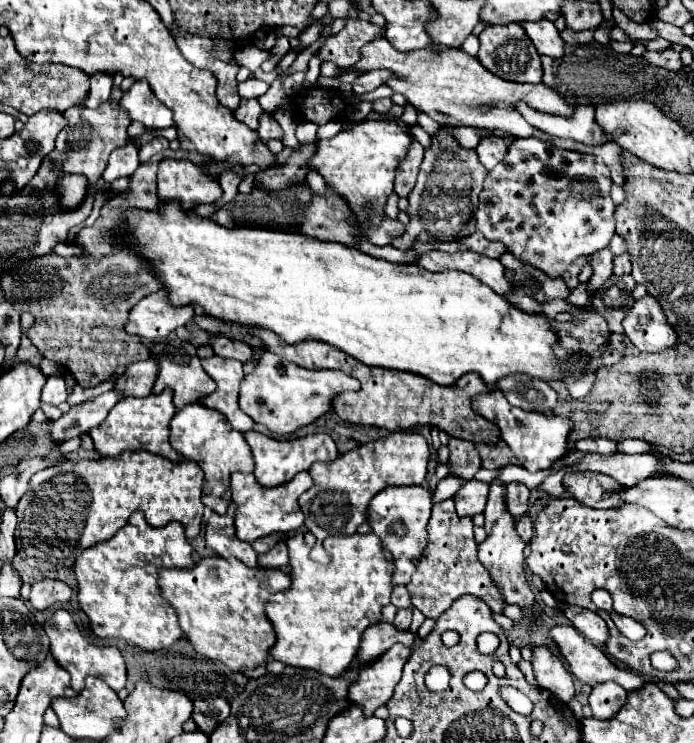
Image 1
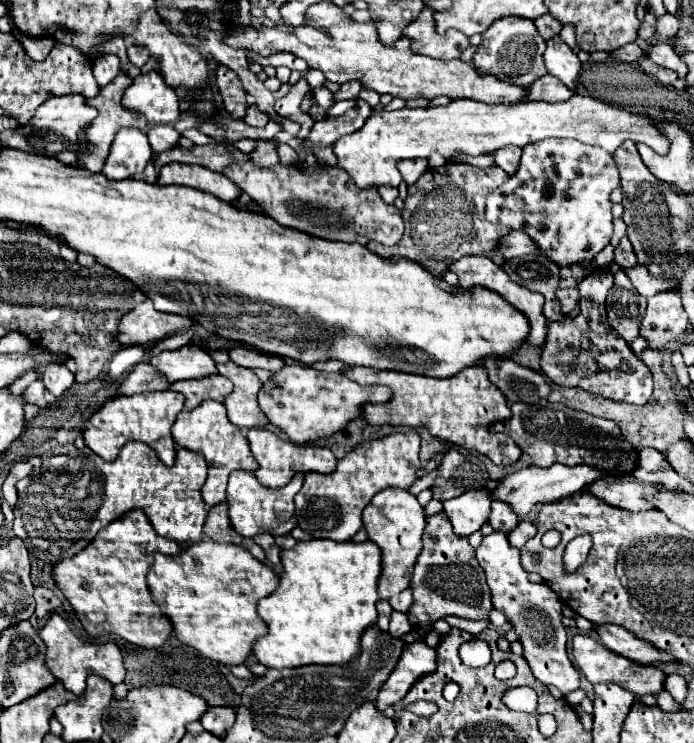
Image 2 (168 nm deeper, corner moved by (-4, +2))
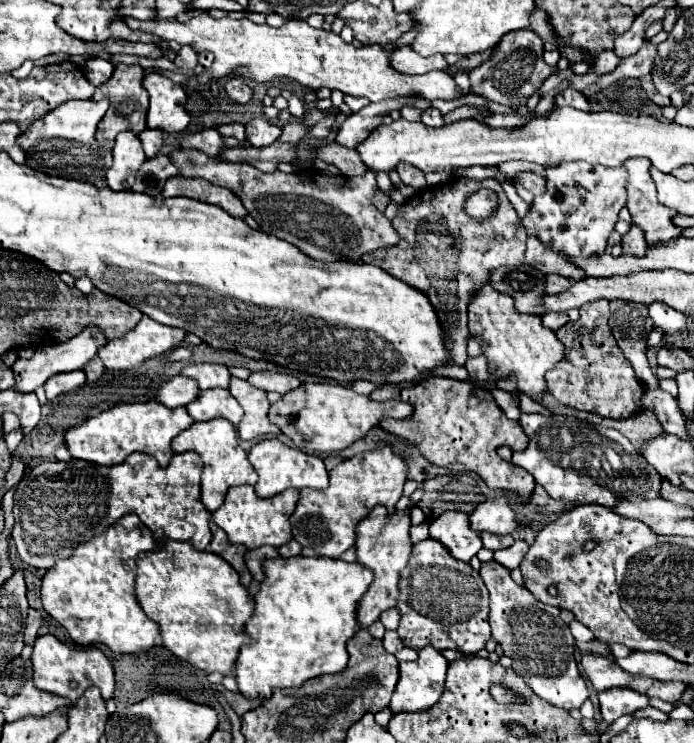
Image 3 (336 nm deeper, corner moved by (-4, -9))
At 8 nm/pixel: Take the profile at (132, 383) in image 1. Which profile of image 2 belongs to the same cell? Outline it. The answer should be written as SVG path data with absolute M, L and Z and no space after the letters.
M186 344L174 352L160 352L150 360L156 372L166 376L168 382L186 380L186 378L204 378L216 374L214 360L208 352L196 344Z

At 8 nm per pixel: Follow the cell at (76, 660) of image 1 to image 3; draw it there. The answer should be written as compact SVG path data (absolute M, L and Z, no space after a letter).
M42 635L34 643L34 651L32 651L30 659L32 659L32 671L34 671L32 681L42 691L50 691L54 695L66 697L72 703L92 685L102 691L104 701L108 701L112 697L112 693L114 693L114 669L112 669L112 663L96 647L72 649L72 647L60 643L54 635Z

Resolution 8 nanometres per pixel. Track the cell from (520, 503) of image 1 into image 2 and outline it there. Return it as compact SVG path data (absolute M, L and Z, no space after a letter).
M492 500L492 512L488 522L492 524L494 530L502 530L502 532L510 532L516 528L518 524L518 514L512 510L510 504L502 502L502 500Z

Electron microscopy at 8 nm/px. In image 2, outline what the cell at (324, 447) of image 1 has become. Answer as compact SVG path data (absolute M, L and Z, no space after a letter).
M254 428L248 432L248 442L250 442L250 448L252 448L252 454L258 462L258 470L254 472L258 482L264 484L264 486L270 486L270 488L282 488L284 484L288 484L288 480L302 472L322 472L322 474L330 474L334 472L336 468L336 456L324 448L324 446L302 446L302 444L294 444L294 442L288 442L288 440L282 440L278 438L276 434L268 432L268 430L260 430L260 428Z

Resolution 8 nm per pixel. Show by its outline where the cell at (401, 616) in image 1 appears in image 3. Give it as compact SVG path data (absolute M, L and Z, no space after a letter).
M386 631L386 635L384 635L382 643L384 643L384 649L386 649L386 651L390 651L390 653L396 653L398 649L402 649L402 647L404 647L396 631Z

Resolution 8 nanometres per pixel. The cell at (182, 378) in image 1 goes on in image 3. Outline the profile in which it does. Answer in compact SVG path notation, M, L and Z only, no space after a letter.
M220 387L202 391L202 399L196 399L186 409L194 417L194 421L202 421L202 417L224 417L232 425L238 425L244 415L242 407L230 395L230 391L220 389Z

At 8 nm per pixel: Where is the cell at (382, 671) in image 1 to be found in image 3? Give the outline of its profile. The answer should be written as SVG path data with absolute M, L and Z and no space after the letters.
M424 647L412 663L400 663L400 681L392 695L390 709L398 711L424 711L430 709L444 691L448 661L434 649Z

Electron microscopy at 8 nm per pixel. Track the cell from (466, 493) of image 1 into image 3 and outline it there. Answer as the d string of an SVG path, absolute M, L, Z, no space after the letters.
M446 511L446 515L440 515L438 519L434 519L430 523L430 539L438 539L454 559L468 563L480 549L482 549L482 541L478 537L476 531L470 531L470 523L466 523L468 515L460 513L460 511Z

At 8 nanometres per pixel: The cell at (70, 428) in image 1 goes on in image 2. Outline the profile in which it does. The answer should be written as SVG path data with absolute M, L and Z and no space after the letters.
M140 362L132 368L132 372L118 384L118 396L132 396L140 392L152 392L152 390L166 390L168 382L164 376L154 372L148 364Z

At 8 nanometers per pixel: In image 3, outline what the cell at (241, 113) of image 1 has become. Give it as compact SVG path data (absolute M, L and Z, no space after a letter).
M252 119L246 125L248 141L254 147L266 147L266 145L270 145L272 141L276 141L280 137L280 133L282 133L282 129L276 127L274 123L268 123L266 119Z

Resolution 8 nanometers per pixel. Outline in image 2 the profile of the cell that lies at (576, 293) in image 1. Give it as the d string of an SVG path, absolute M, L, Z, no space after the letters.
M568 288L568 290L558 290L558 300L562 304L562 310L564 314L568 314L570 310L574 310L580 302L580 294L578 294L578 288Z

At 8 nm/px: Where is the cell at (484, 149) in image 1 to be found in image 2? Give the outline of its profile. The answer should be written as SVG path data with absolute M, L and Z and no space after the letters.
M504 146L504 148L500 148L500 150L494 152L494 160L496 160L496 164L498 164L504 172L514 174L516 168L518 168L520 154L522 154L522 148L518 148L518 146Z

